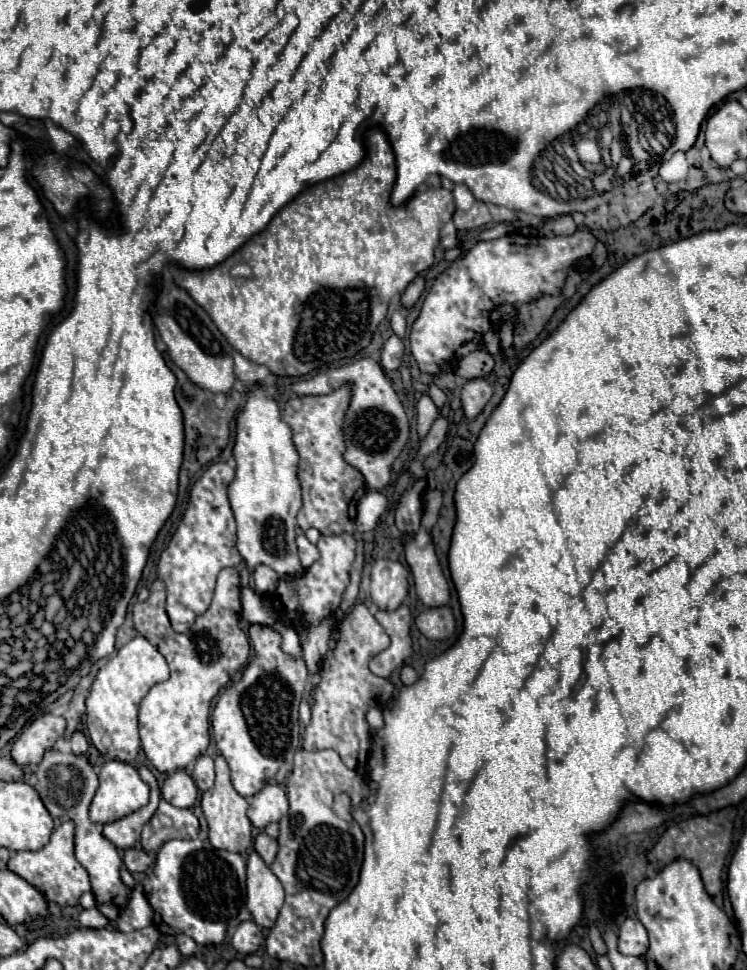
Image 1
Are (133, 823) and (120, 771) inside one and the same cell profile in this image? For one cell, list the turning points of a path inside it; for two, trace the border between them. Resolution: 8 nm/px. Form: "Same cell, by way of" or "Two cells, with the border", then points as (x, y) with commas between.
Two cells, with the border (102, 826), (139, 810), (149, 802), (150, 785), (142, 780), (138, 766)

